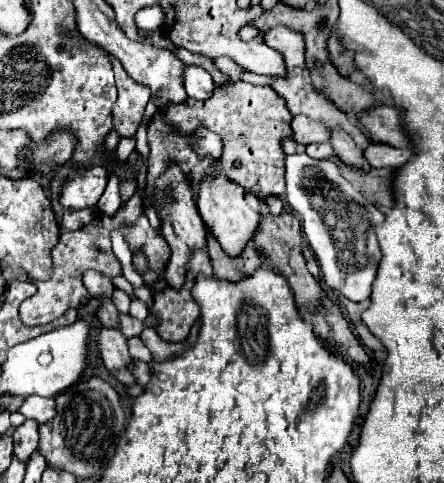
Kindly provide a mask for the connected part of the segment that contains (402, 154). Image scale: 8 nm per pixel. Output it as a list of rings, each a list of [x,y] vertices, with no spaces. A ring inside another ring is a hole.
[[[372,143],[364,157],[372,167],[402,167],[412,155],[412,149],[396,149],[384,143]]]

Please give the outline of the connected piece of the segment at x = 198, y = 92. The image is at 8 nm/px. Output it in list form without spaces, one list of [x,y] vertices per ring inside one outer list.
[[[186,65],[184,67],[184,87],[188,91],[188,97],[192,99],[206,99],[214,91],[212,77],[206,69],[196,67],[196,65]]]

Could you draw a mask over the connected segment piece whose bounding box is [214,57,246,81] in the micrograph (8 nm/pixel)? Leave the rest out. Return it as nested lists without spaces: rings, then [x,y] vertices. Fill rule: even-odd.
[[[220,57],[220,59],[214,59],[214,63],[216,63],[216,67],[222,71],[222,73],[226,73],[230,79],[234,79],[236,81],[236,75],[240,75],[240,71],[246,71],[244,67],[240,67],[240,65],[236,65],[232,59],[228,59],[228,57]]]

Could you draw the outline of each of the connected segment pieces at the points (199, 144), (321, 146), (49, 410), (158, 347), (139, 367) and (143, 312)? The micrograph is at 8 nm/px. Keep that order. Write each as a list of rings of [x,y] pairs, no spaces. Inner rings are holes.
[[[198,129],[196,131],[196,141],[192,143],[192,147],[194,147],[194,151],[198,151],[198,155],[202,157],[202,155],[212,155],[212,157],[220,157],[220,151],[222,151],[222,139],[216,135],[216,133],[212,133],[212,131],[208,131],[208,129]]]
[[[310,143],[306,147],[306,153],[314,159],[330,159],[334,155],[332,151],[332,145],[330,143]]]
[[[28,397],[18,411],[24,413],[24,417],[28,419],[48,423],[56,417],[56,401],[52,397]]]
[[[200,319],[194,323],[190,335],[188,335],[186,341],[182,341],[182,343],[166,343],[164,339],[160,339],[160,337],[156,335],[154,329],[148,329],[148,327],[140,333],[140,337],[142,337],[142,341],[146,343],[146,347],[150,349],[152,361],[162,363],[162,361],[174,359],[176,355],[180,355],[182,351],[186,351],[188,347],[192,347],[192,343],[196,343],[196,339],[198,339],[198,329],[200,329]]]
[[[136,361],[136,363],[130,367],[130,371],[134,373],[134,377],[136,377],[136,381],[138,381],[140,385],[148,385],[150,379],[152,379],[152,371],[150,371],[148,365],[142,363],[142,361]]]
[[[135,299],[131,302],[129,314],[131,317],[145,321],[148,316],[148,307],[144,302]]]

